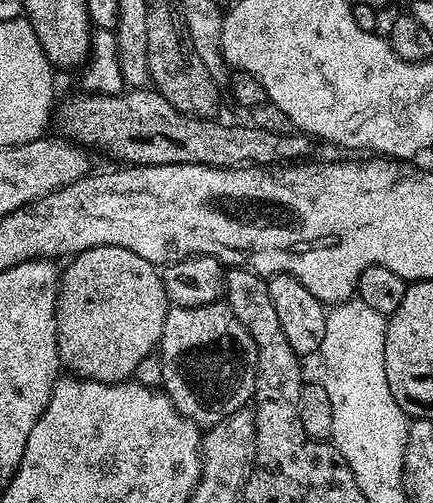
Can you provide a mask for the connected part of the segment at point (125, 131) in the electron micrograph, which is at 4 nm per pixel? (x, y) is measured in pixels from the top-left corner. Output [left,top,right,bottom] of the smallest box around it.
[56,89,311,167]

